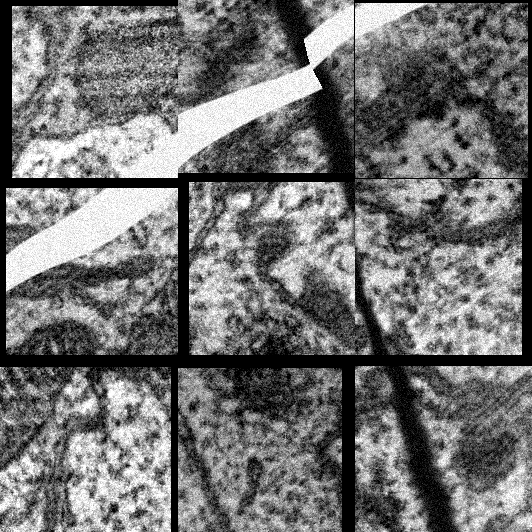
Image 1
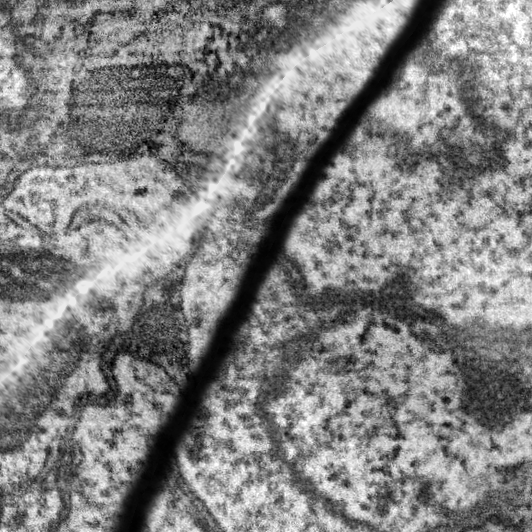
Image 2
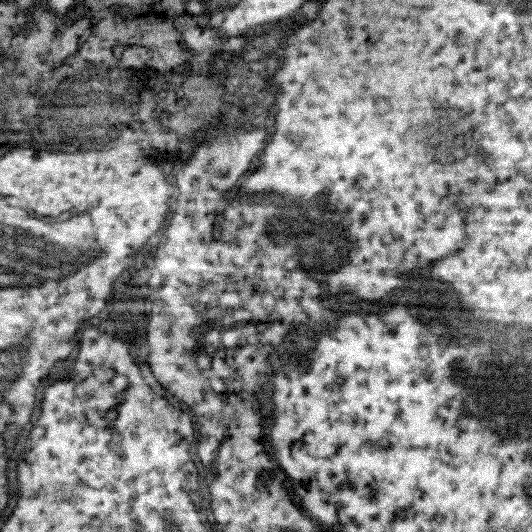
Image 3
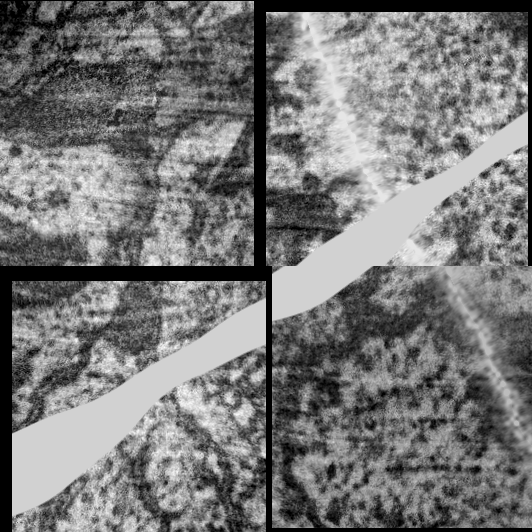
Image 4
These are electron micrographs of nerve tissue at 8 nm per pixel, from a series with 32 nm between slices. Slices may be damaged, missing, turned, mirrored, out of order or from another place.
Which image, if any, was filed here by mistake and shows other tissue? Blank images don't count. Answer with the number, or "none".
none

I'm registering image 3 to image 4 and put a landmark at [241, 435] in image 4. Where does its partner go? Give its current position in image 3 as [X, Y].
[212, 394]

